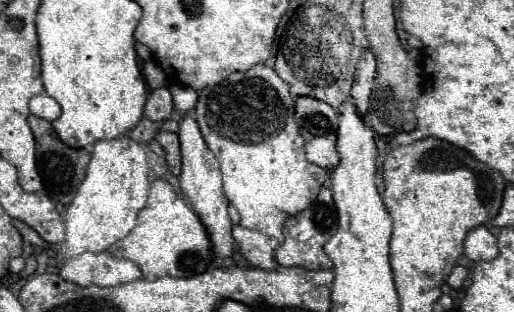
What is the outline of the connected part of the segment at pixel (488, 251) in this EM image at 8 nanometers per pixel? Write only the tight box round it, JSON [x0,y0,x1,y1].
[464,227,498,261]

